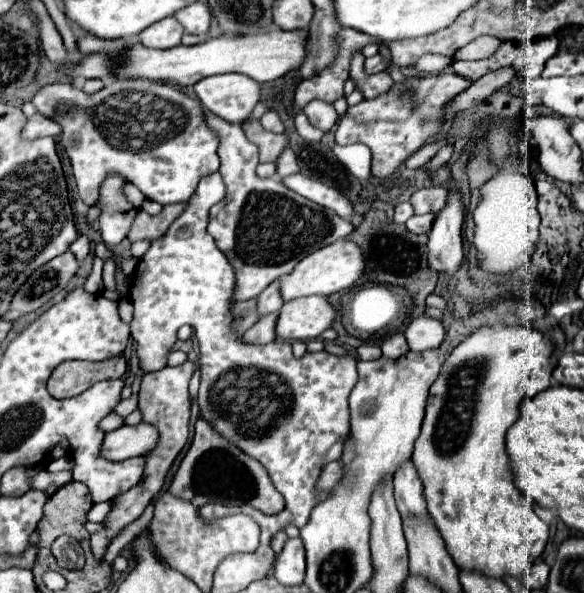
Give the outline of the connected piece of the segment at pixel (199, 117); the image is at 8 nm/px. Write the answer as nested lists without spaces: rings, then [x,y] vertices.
[[[113,80],[97,94],[85,94],[73,84],[49,84],[43,86],[31,100],[37,112],[53,118],[63,126],[65,132],[65,152],[73,166],[73,176],[77,180],[77,190],[87,206],[93,206],[99,196],[99,184],[109,172],[121,174],[127,182],[135,184],[145,198],[159,204],[187,202],[199,180],[219,170],[219,136],[209,130],[205,110],[201,102],[177,86],[149,80]]]

